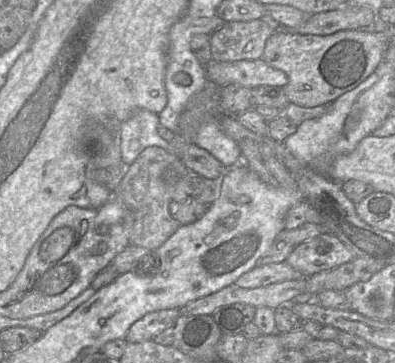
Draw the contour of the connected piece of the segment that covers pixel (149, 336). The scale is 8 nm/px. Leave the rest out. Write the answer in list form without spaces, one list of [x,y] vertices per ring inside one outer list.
[[[163,309],[147,313],[129,328],[124,338],[127,343],[152,341],[155,336],[171,326],[180,315],[180,309]]]

